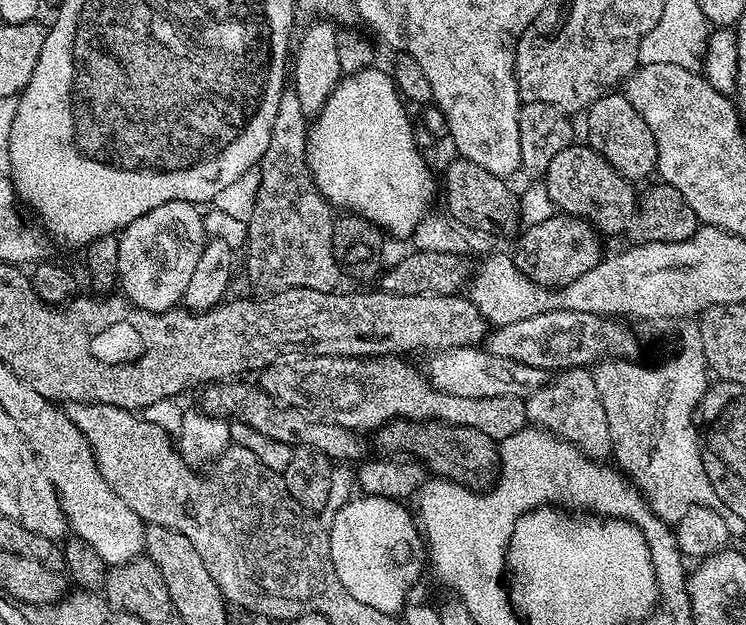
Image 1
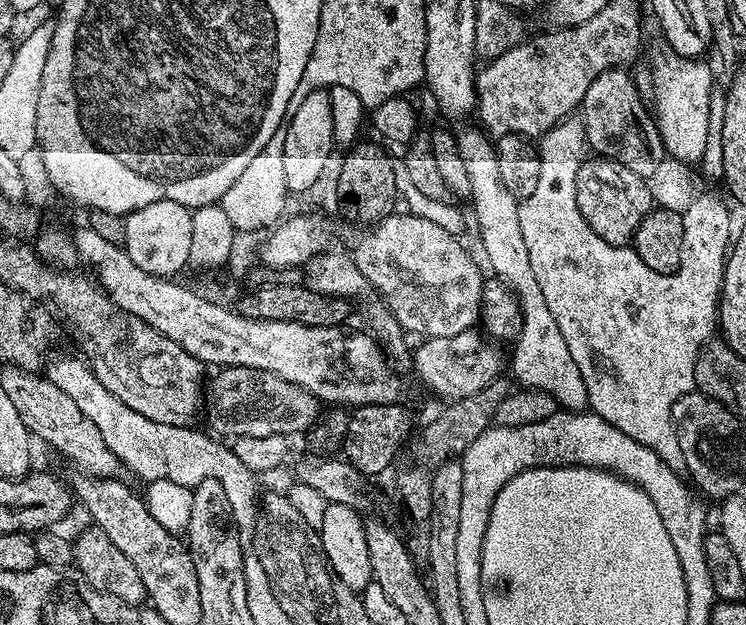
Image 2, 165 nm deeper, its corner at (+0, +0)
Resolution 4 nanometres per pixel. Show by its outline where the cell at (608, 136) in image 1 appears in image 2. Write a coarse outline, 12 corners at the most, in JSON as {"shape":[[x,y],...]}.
{"shape":[[590,82],[584,139],[597,157],[648,177],[666,153],[635,82]]}

